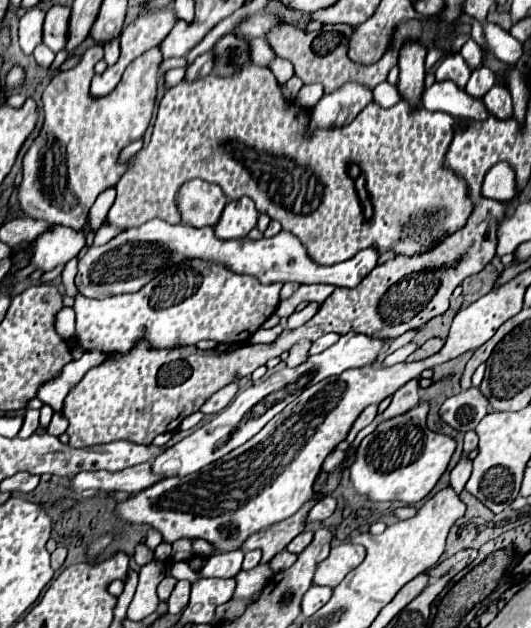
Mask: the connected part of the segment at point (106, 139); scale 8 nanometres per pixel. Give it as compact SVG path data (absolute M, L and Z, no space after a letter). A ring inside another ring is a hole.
M91 46L75 68L67 72L59 72L45 88L43 92L45 124L41 134L37 136L37 140L33 142L33 146L23 158L23 182L17 190L19 206L27 216L43 218L51 224L61 224L77 232L83 228L87 214L93 202L97 200L97 196L103 190L117 186L119 178L123 176L125 166L119 166L121 150L133 140L139 140L147 130L153 116L153 104L157 94L157 70L163 60L159 48L153 48L141 54L141 58L137 58L133 64L127 66L123 74L123 82L119 82L111 94L107 94L105 98L89 98L89 82L95 74L93 66L101 60L101 56L103 56L103 48Z

